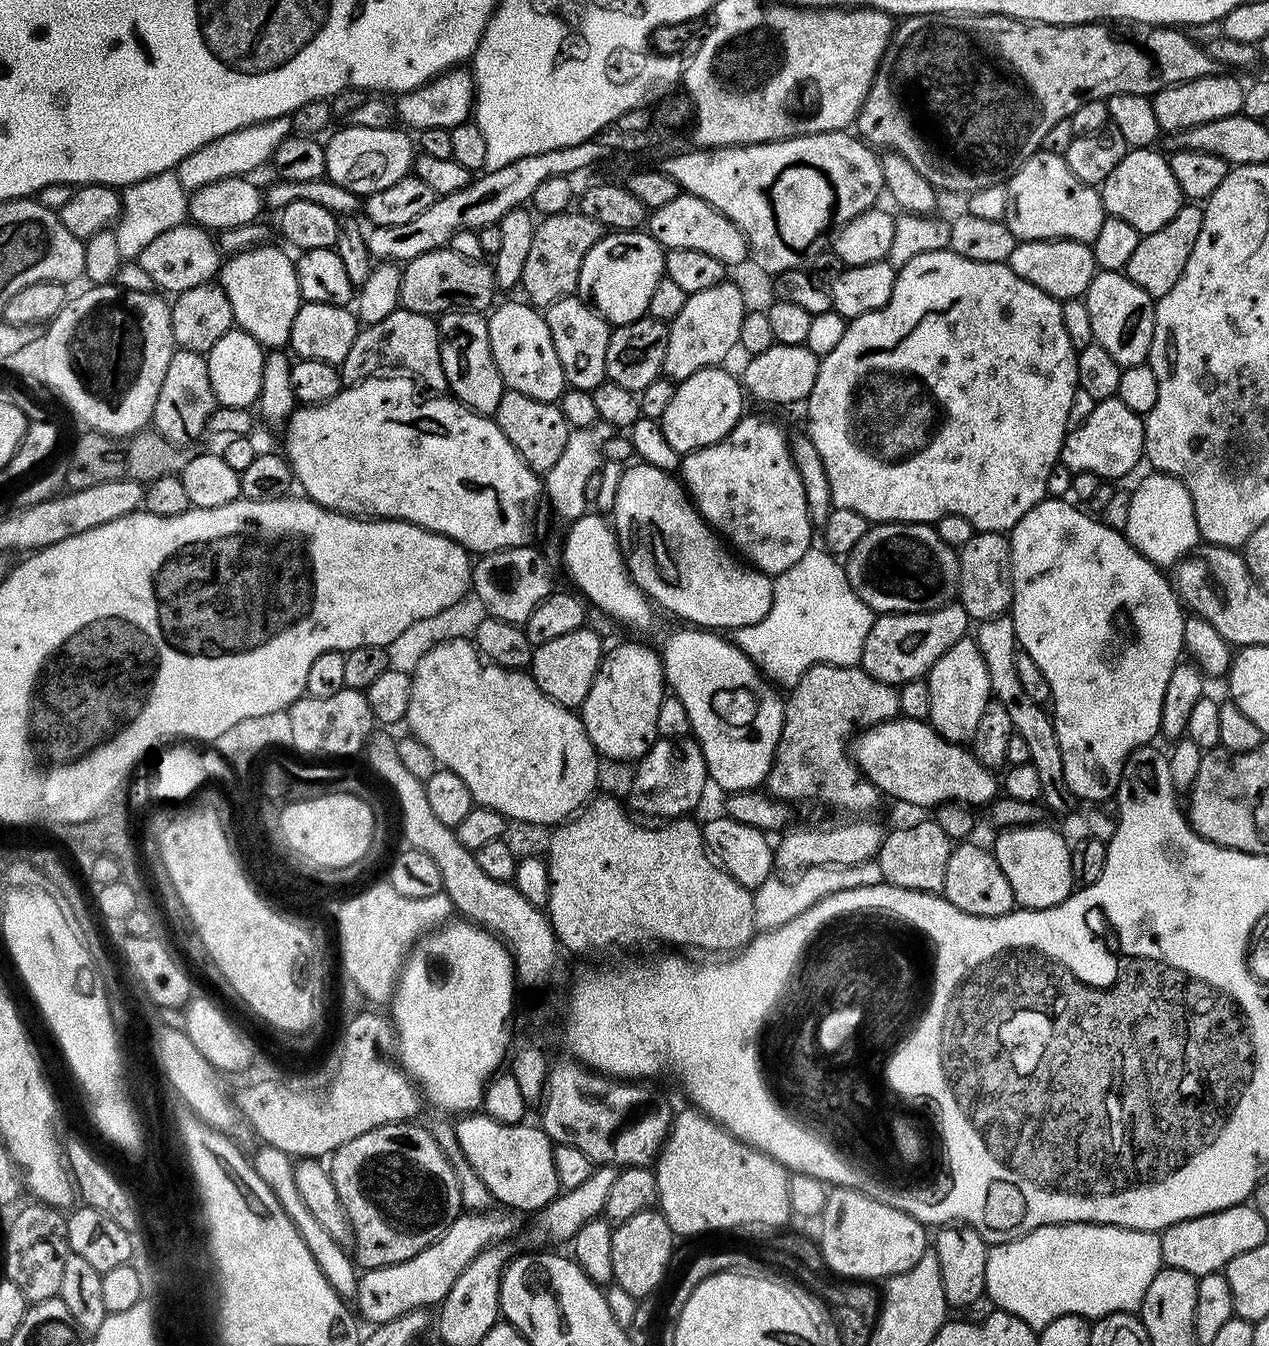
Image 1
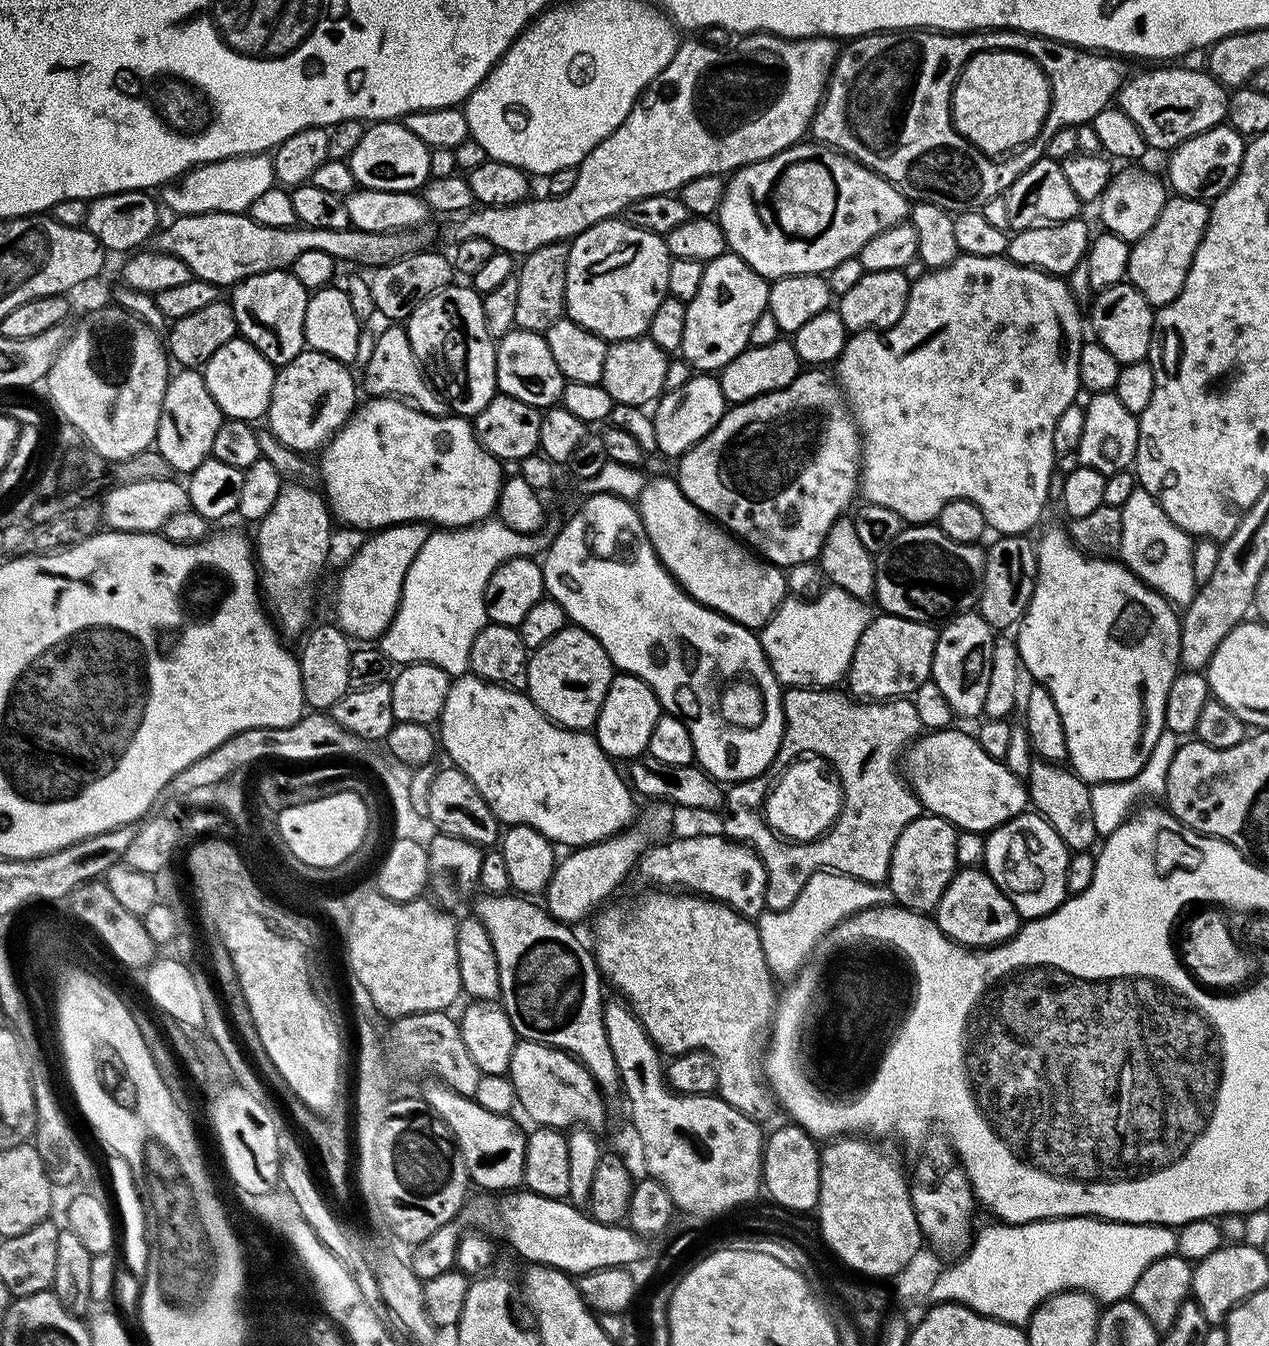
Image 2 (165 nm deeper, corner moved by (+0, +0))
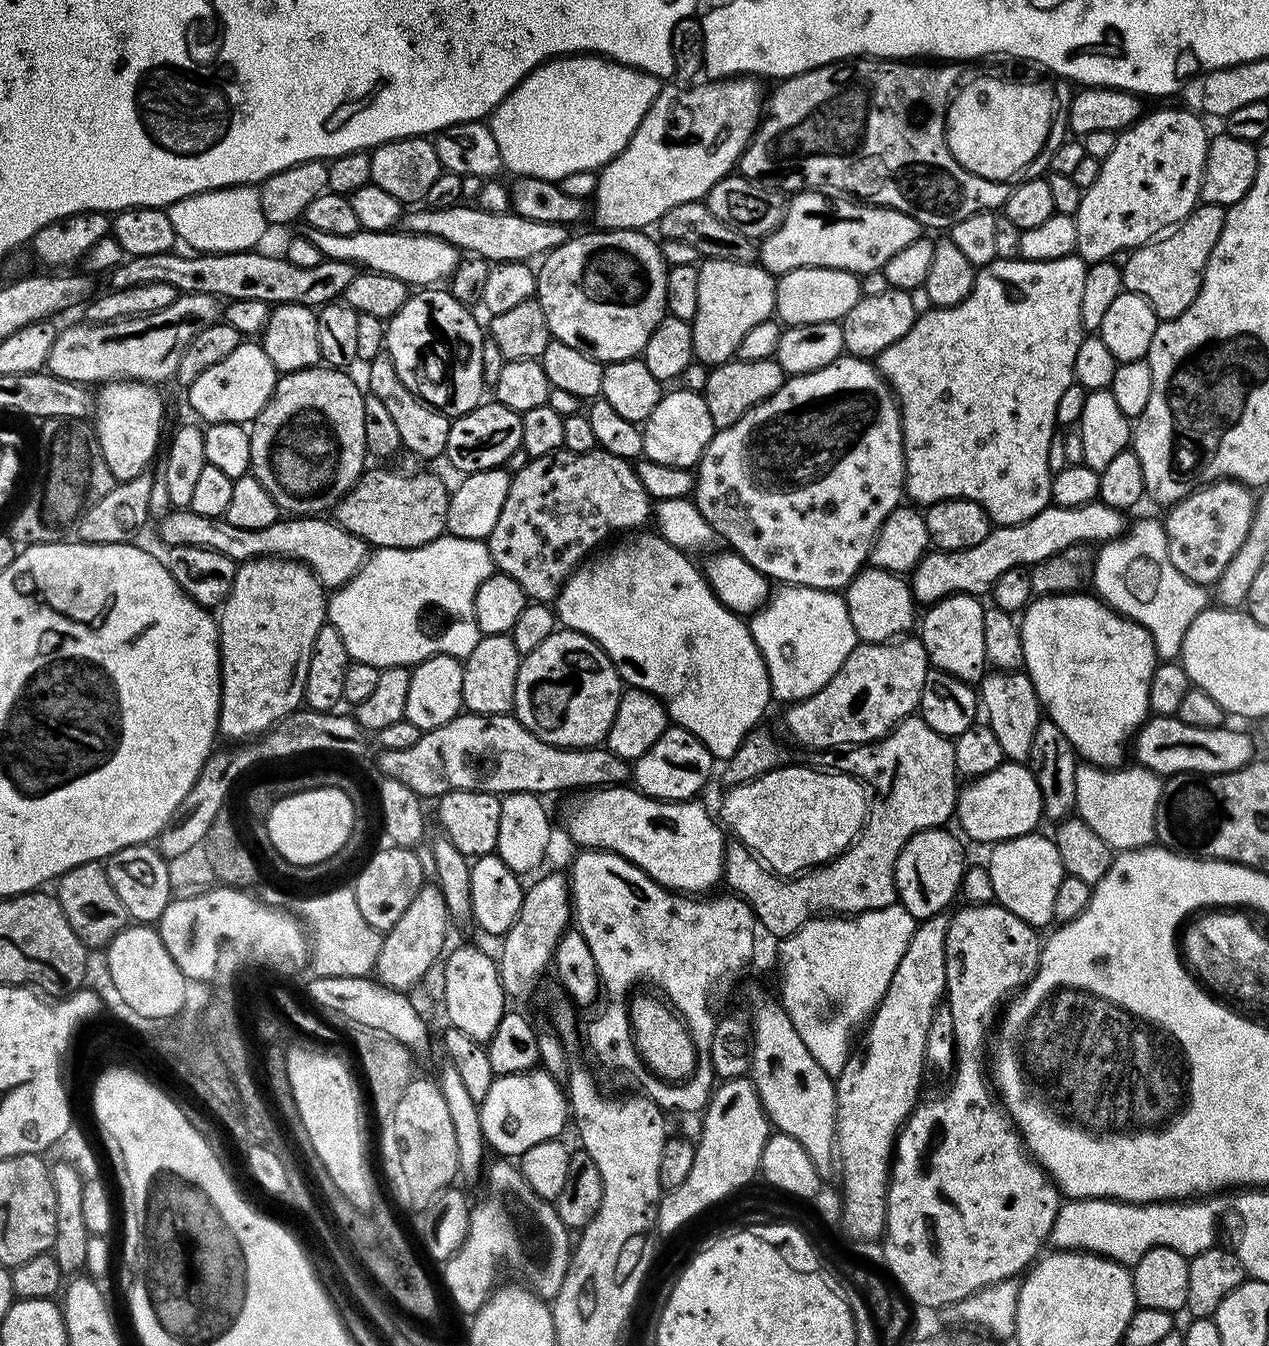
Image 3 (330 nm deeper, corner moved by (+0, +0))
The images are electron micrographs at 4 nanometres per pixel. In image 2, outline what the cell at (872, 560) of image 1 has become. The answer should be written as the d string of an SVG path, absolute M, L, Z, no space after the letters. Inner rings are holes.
M931 523L901 527L900 533L875 557L876 590L874 600L889 616L901 616L923 624L947 622L964 612L971 612L980 602L980 583L984 580L985 549L976 544L954 542Z

